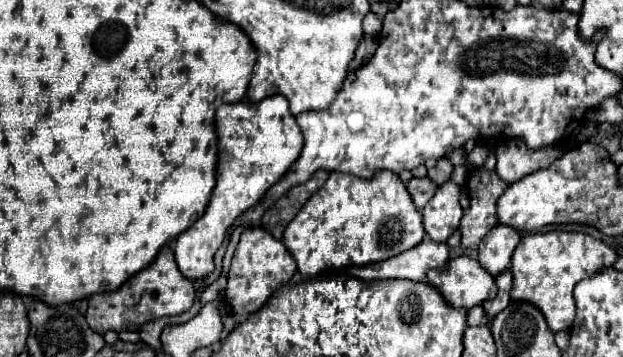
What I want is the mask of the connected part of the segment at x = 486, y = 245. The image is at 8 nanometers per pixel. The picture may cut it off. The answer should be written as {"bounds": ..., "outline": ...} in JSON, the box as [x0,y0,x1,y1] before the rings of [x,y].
{"bounds":[479,227,521,277],"outline":[[[493,227],[489,235],[479,243],[479,263],[485,271],[489,271],[493,277],[499,275],[501,271],[509,269],[511,255],[515,247],[519,245],[521,235],[517,229],[511,227]]]}

